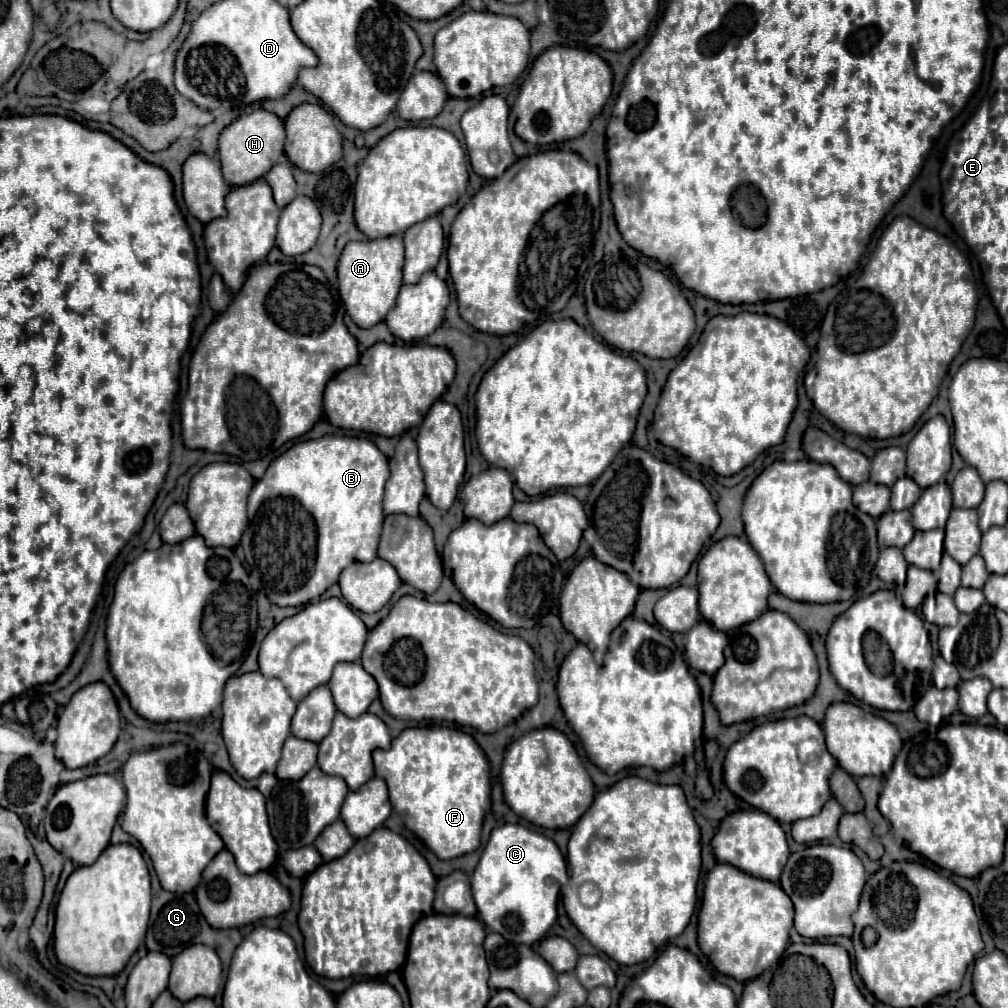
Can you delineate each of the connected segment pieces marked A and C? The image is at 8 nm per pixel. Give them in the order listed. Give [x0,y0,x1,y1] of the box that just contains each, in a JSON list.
[[338,236,404,328],[470,824,566,944]]

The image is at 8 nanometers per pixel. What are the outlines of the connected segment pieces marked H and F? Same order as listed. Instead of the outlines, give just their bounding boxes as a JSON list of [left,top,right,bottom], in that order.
[[218,108,284,186],[372,726,490,860]]

